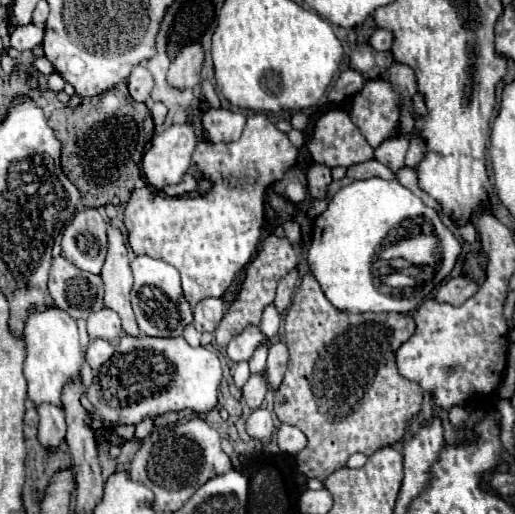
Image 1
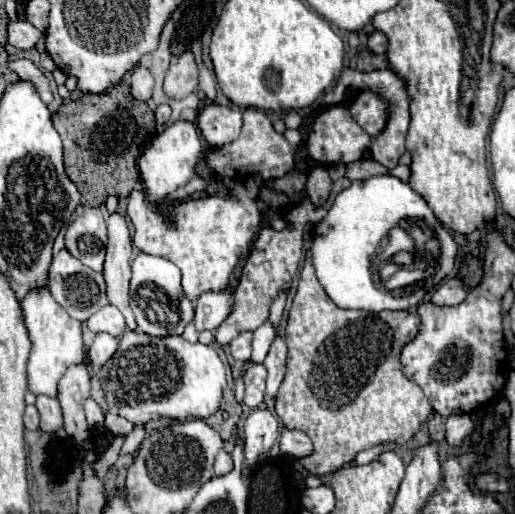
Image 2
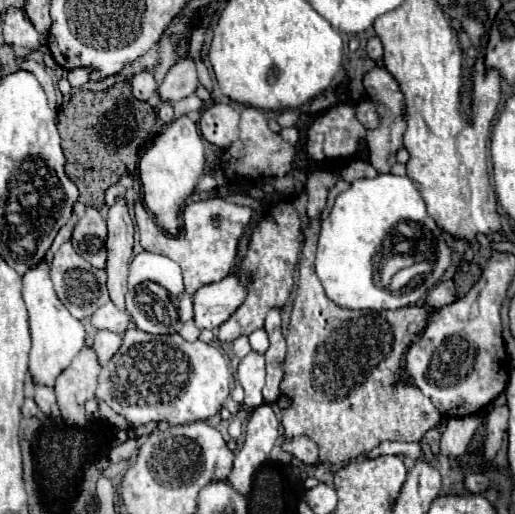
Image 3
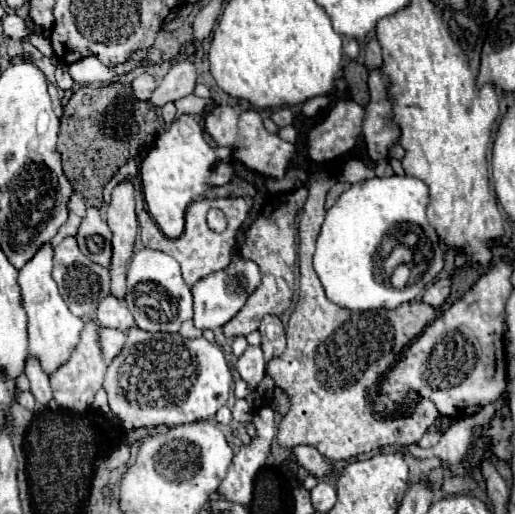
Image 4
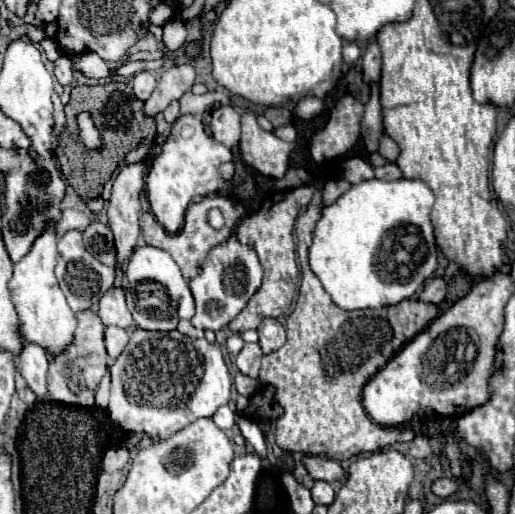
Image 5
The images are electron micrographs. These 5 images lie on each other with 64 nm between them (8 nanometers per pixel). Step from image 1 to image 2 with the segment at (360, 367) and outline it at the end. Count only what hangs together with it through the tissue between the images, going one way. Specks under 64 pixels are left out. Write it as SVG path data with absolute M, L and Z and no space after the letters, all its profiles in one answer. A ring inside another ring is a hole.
M310 252L300 274L298 292L294 296L288 324L288 372L276 394L276 414L286 428L304 430L314 450L310 456L300 458L300 464L314 476L332 474L348 464L360 450L370 450L378 444L404 444L432 416L432 406L422 388L410 382L400 370L400 350L418 334L420 318L416 312L364 312L338 308L320 286L310 264Z

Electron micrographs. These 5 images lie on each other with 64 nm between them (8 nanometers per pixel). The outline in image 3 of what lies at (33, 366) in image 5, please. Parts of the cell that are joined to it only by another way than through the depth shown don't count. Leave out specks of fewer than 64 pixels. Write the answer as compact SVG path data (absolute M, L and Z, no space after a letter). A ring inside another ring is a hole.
M36 386L36 396L34 396L38 408L42 414L46 416L56 416L60 414L58 410L58 404L56 404L56 396L54 396L54 390L46 388L46 386Z

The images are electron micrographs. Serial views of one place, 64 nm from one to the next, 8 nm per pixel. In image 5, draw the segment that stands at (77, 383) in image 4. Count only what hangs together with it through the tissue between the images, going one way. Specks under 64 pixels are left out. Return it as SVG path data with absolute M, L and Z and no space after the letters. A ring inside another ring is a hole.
M80 312L76 314L78 318L78 328L74 342L68 346L66 352L60 356L50 358L50 368L48 368L48 392L52 400L62 402L62 404L76 404L76 406L94 406L94 394L98 390L100 380L106 374L106 348L104 348L104 324L100 318L92 312Z

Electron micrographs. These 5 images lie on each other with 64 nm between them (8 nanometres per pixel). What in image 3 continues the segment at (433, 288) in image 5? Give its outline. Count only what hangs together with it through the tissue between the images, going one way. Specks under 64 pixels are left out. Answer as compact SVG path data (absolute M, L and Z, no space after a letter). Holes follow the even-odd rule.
M444 280L434 290L428 292L426 304L432 306L432 308L442 308L442 306L448 306L448 304L452 304L456 300L458 300L458 296L456 296L454 282L452 280Z

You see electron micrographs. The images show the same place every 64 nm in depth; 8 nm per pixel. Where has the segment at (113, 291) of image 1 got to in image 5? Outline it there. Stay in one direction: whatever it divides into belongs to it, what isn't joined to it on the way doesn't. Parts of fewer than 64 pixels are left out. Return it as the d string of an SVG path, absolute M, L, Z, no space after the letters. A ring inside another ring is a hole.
M146 162L122 166L122 170L120 170L120 174L118 174L118 178L112 186L112 198L108 202L108 226L114 232L114 244L116 244L116 266L114 266L116 268L116 280L114 280L114 288L122 288L124 264L132 256L138 234L140 234L138 212L140 212L140 192L144 188L144 174L146 174Z

